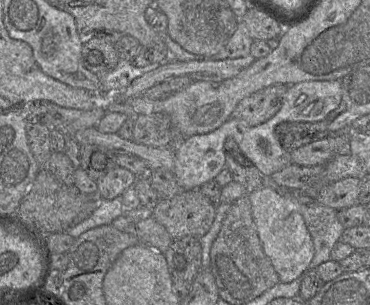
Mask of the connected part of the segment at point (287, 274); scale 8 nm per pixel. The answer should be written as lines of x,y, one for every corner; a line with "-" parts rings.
269,186
249,191
252,216
265,254
270,259
282,283
297,279
311,268
314,245
302,215
281,192

